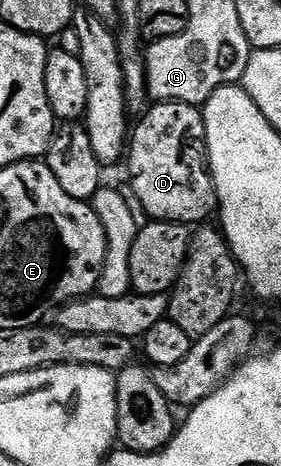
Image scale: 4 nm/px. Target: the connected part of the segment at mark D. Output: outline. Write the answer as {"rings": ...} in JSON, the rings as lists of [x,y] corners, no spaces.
{"rings":[[[153,102],[139,116],[140,124],[130,131],[130,142],[126,148],[126,164],[128,175],[132,178],[131,194],[136,194],[135,202],[140,202],[139,210],[148,214],[147,218],[161,223],[182,223],[200,225],[205,222],[208,214],[217,210],[216,187],[212,183],[212,172],[206,162],[204,138],[204,112],[200,107],[191,107],[188,103],[157,103]]]}

